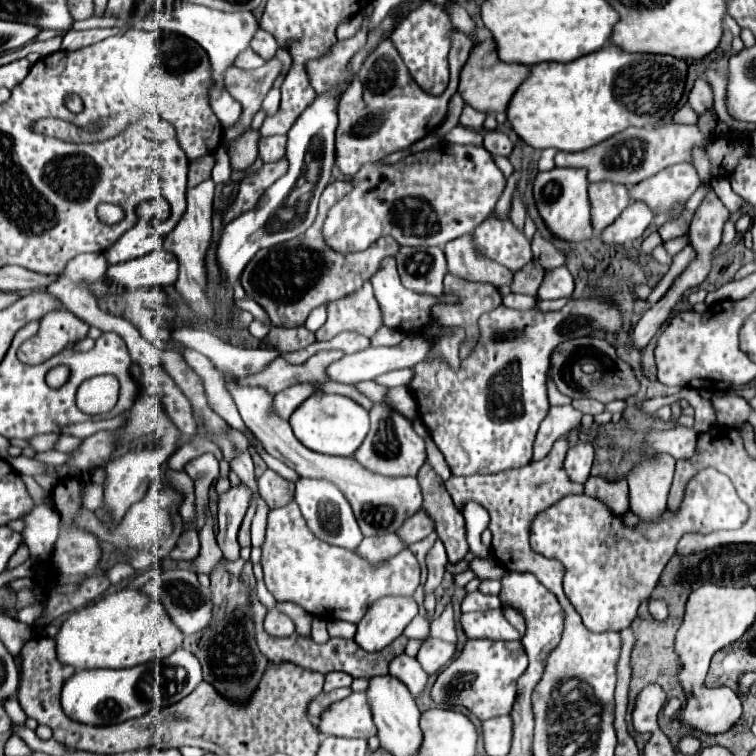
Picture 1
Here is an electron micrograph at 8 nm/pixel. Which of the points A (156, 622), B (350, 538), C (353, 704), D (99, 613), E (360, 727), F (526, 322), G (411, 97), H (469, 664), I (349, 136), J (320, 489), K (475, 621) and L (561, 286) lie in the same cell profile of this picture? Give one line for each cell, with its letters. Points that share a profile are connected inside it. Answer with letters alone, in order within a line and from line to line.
A D
B J
C E
F
G I
H
K
L

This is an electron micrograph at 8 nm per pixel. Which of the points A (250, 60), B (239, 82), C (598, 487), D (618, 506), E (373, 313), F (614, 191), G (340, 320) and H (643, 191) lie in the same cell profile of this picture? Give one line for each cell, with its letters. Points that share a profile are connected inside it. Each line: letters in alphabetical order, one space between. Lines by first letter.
A
B
C D
E G
F
H

